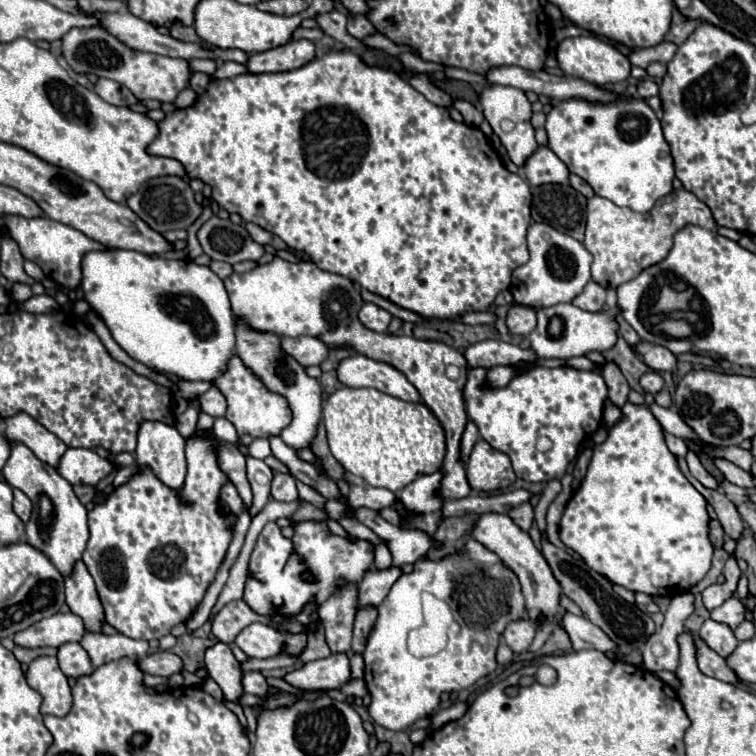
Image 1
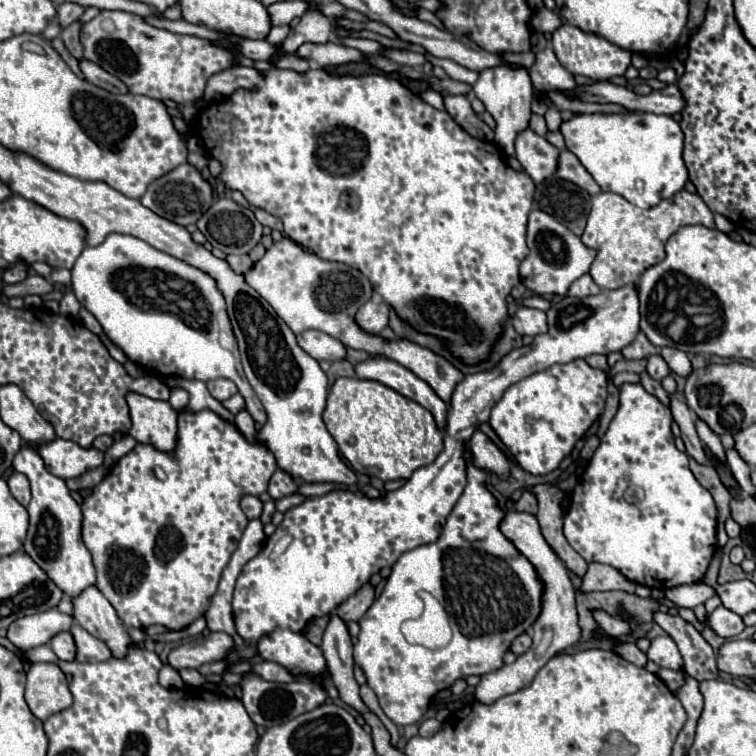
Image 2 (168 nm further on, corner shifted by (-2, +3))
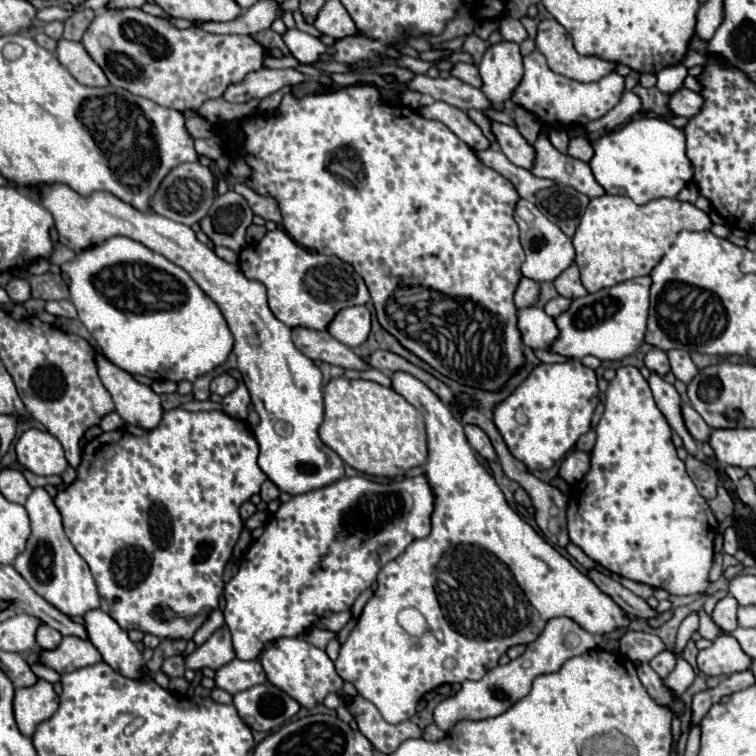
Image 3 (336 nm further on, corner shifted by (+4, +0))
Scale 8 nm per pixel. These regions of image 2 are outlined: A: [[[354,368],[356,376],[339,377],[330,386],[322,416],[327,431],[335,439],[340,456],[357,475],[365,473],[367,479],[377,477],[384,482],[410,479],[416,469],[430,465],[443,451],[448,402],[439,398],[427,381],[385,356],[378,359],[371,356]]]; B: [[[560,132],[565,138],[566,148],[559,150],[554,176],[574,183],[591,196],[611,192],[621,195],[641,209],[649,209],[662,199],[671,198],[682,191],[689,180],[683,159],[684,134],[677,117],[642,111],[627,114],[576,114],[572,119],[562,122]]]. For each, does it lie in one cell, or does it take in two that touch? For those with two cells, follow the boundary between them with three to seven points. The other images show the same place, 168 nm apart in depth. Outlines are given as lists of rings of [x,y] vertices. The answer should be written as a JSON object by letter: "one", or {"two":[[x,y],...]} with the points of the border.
{"A":{"two":[[355,377],[378,380],[415,400],[431,413],[436,426],[443,432]]},"B":{"two":[[565,148],[575,155],[602,191]]}}

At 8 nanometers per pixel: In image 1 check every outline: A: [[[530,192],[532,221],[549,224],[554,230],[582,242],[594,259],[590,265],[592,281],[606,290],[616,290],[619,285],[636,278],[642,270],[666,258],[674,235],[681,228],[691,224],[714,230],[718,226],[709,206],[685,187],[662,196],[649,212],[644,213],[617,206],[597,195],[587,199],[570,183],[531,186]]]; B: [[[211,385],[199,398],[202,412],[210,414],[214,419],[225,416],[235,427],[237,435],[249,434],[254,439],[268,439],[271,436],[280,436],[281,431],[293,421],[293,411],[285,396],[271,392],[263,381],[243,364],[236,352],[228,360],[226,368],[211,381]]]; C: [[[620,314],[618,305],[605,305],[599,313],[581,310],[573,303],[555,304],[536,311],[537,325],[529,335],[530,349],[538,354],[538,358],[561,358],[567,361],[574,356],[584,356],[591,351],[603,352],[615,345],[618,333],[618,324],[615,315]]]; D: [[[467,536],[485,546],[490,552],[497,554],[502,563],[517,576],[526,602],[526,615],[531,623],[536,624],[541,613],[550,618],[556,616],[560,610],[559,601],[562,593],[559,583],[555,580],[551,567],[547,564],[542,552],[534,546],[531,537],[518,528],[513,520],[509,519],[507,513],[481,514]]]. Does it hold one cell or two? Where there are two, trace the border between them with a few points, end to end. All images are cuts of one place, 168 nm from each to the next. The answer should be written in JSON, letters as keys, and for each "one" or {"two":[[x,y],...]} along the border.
{"A":{"two":[[588,199],[585,202],[585,229],[582,242]]},"B":{"two":[[212,386],[220,391],[226,402],[225,415]]},"C":"one","D":"one"}

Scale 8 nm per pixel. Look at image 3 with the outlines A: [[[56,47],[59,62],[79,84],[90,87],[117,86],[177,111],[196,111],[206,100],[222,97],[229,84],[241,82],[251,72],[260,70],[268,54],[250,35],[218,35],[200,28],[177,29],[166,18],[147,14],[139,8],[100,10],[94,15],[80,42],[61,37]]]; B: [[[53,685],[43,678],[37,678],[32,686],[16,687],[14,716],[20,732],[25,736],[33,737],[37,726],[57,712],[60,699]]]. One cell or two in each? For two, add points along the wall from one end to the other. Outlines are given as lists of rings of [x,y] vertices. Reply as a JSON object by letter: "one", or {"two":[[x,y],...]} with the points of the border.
{"A":{"two":[[80,42],[88,55],[103,72],[109,84]]},"B":"one"}

